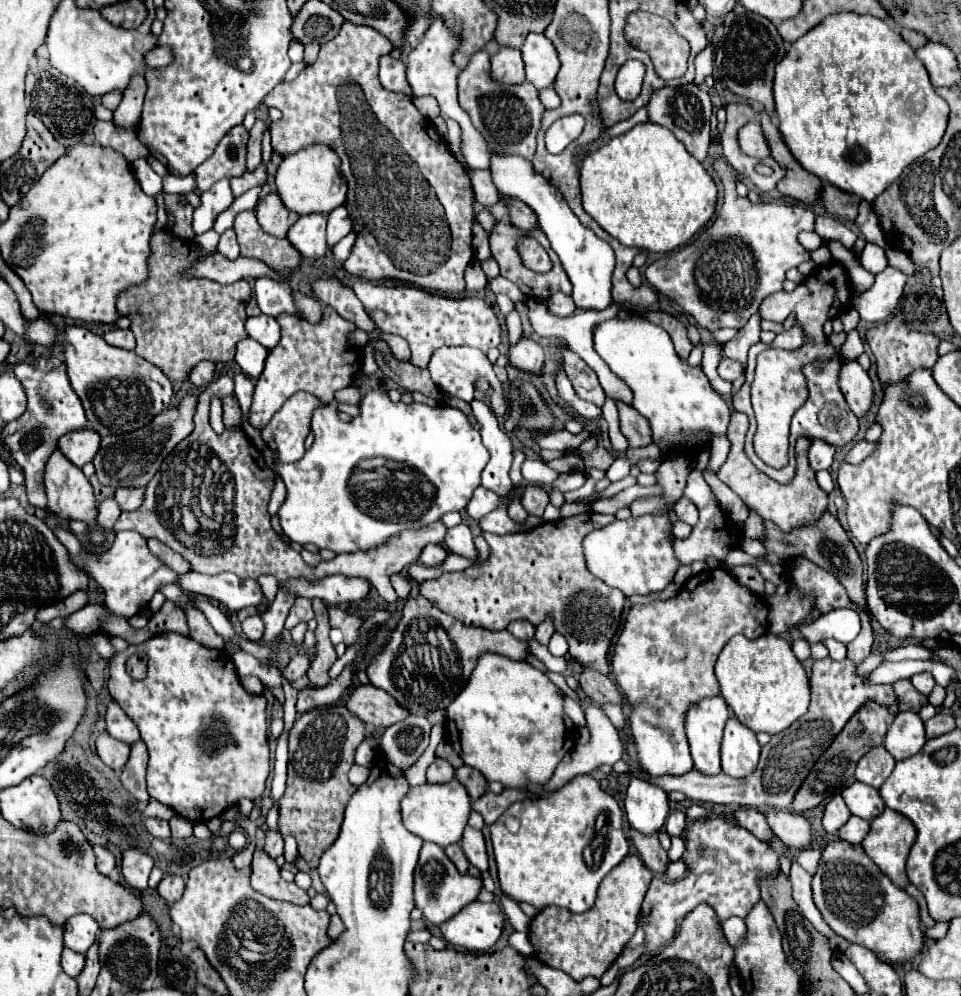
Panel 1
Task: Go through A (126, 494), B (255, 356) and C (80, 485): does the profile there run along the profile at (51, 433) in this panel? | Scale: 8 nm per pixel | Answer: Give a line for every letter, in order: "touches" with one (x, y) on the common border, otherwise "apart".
A: apart
B: apart
C: touches (43, 479)

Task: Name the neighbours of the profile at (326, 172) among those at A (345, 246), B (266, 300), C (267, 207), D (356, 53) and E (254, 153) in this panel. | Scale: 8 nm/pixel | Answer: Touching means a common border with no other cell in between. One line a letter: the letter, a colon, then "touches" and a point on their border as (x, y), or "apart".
A: apart
B: apart
C: touches (285, 205)
D: touches (335, 153)
E: apart

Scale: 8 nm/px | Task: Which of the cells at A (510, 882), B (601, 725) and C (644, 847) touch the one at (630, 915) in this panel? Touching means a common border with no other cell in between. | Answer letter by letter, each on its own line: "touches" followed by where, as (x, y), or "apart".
A: touches (596, 893)
B: apart
C: touches (645, 864)

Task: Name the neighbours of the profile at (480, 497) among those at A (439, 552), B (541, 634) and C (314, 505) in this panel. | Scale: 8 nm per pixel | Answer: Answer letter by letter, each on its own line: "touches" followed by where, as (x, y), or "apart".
A: apart
B: apart
C: touches (472, 495)

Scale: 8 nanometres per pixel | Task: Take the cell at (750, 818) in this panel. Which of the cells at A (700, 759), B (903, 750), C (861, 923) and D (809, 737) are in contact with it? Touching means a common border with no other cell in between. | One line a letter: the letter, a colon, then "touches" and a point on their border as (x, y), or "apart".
A: apart
B: apart
C: apart
D: touches (749, 808)

